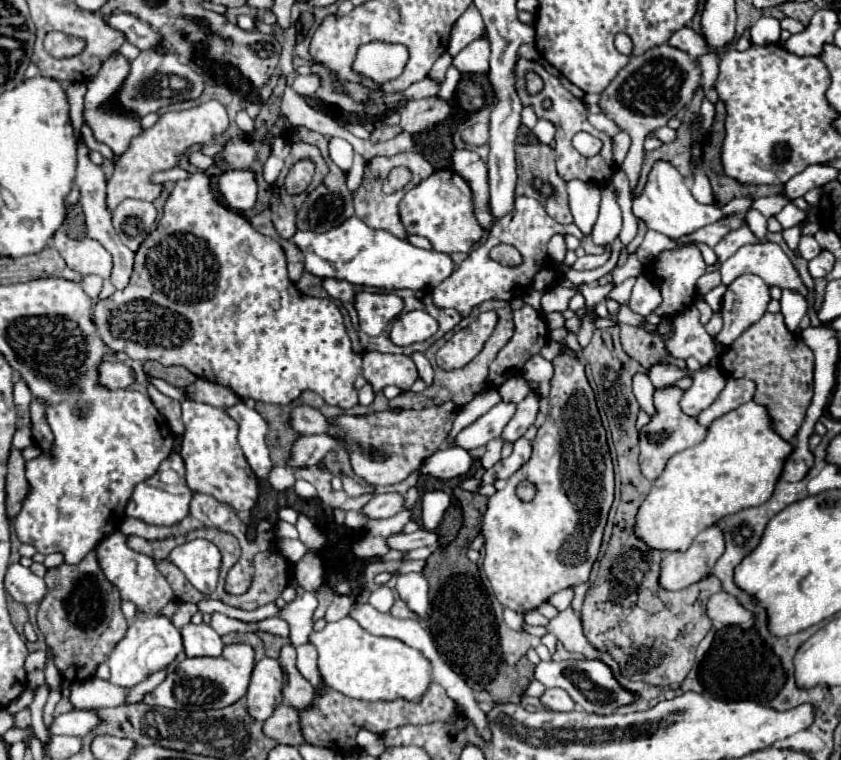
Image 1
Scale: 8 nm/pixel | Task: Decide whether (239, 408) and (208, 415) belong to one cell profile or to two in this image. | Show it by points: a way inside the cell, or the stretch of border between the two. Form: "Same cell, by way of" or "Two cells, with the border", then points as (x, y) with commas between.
Two cells, with the border (225, 409), (226, 414), (238, 424), (237, 439), (239, 445), (244, 451), (247, 463), (259, 479)

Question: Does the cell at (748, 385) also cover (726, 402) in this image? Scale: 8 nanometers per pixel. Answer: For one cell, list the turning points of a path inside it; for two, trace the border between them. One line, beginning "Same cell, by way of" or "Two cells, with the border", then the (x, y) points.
Same cell, by way of (735, 395)

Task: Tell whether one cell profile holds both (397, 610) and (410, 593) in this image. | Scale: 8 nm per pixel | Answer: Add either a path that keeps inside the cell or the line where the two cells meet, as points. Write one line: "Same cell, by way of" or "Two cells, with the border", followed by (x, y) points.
Two cells, with the border (396, 598), (402, 599), (408, 605), (408, 608), (410, 608), (410, 610), (416, 612), (416, 614), (418, 615), (418, 621)

